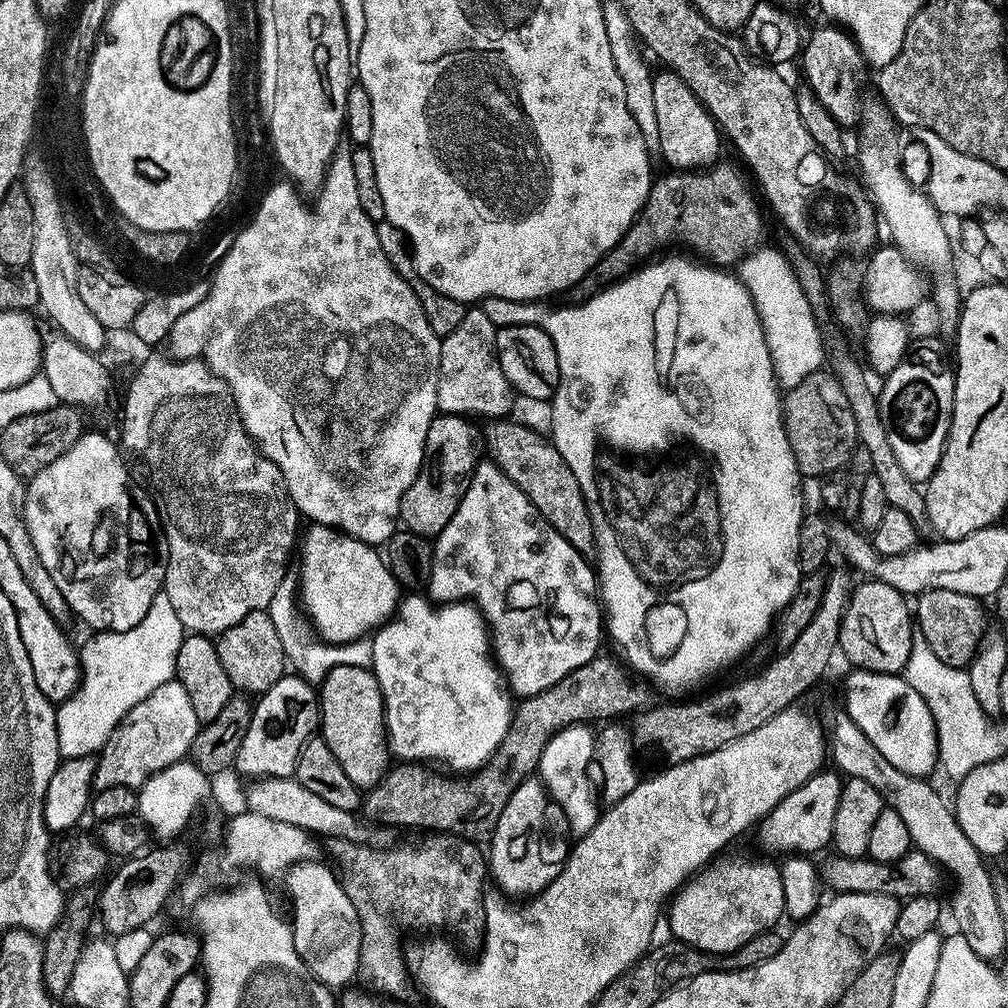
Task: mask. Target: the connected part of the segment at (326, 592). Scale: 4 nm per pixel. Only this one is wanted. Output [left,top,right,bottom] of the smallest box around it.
[298,525,402,646]

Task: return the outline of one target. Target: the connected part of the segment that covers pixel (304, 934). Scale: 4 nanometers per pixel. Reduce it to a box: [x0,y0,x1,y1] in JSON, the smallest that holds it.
[286,863,364,990]

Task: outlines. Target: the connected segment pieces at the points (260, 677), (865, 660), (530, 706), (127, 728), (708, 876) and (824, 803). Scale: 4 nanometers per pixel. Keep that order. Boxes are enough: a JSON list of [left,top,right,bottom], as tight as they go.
[[216,610,290,698],[839,580,916,676],[362,654,649,846],[94,680,201,792],[672,858,786,956],[759,770,845,854]]

